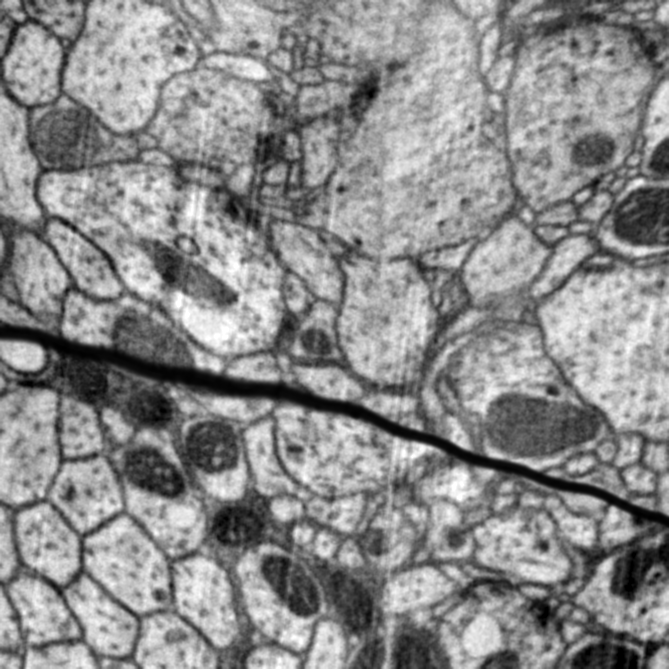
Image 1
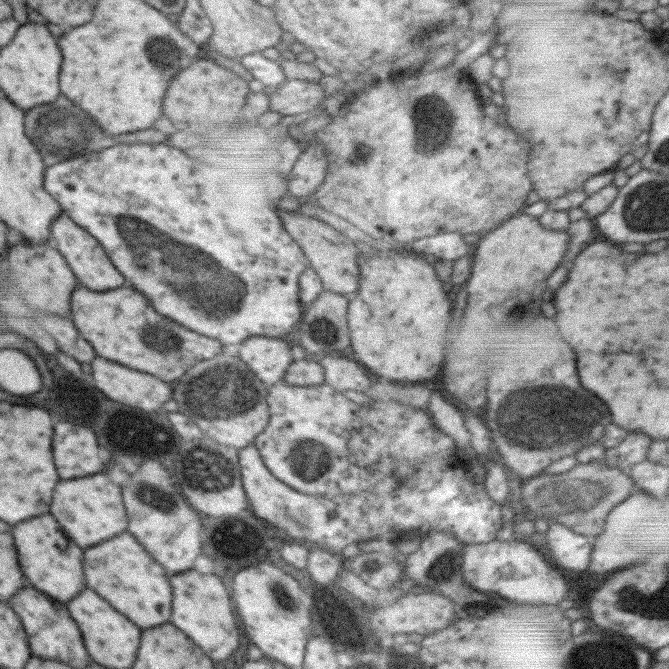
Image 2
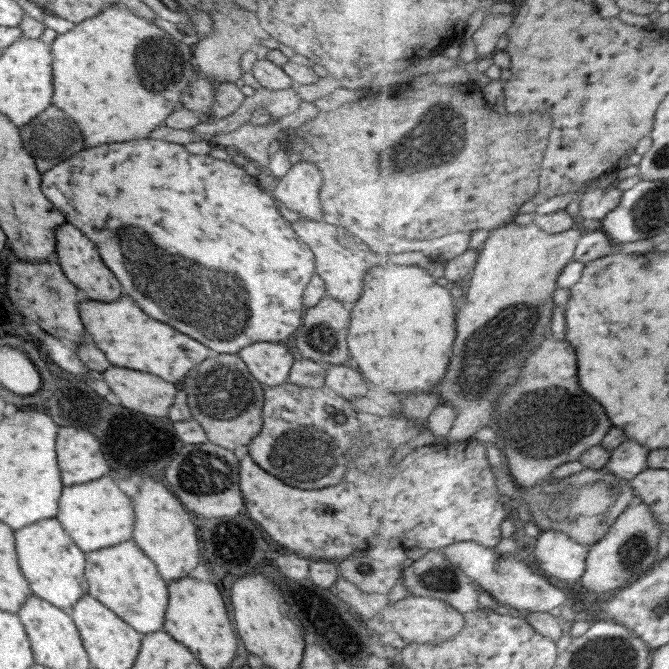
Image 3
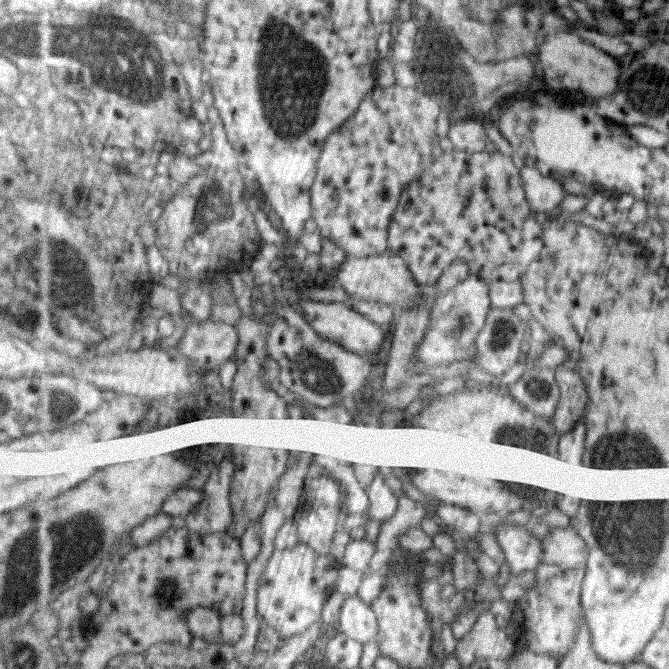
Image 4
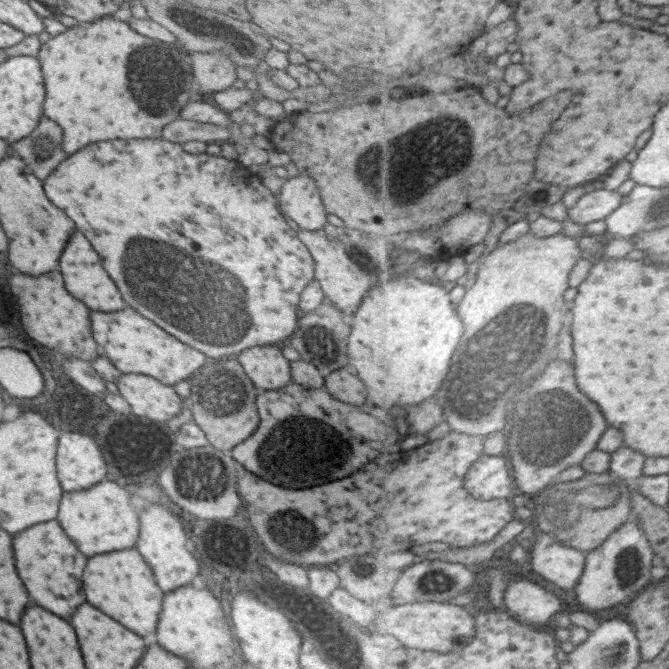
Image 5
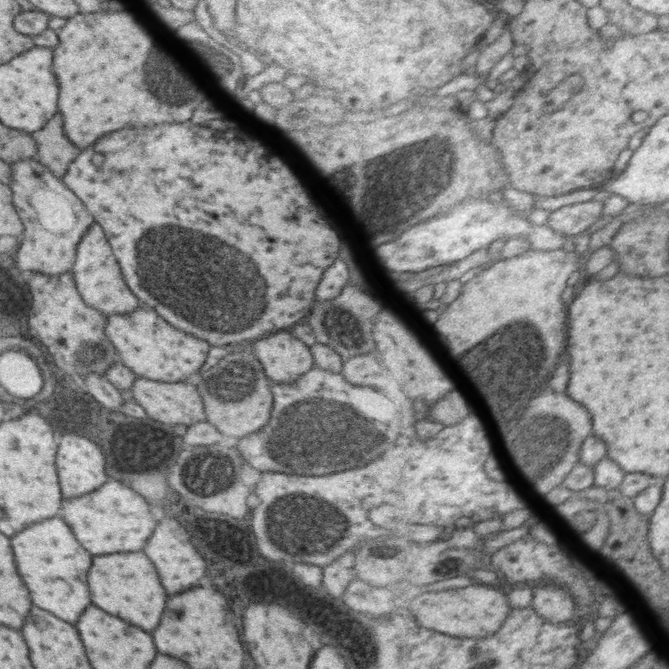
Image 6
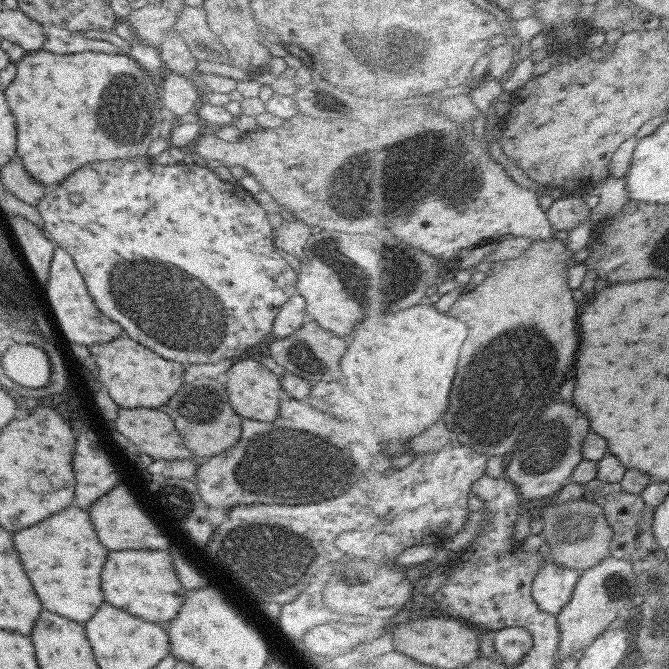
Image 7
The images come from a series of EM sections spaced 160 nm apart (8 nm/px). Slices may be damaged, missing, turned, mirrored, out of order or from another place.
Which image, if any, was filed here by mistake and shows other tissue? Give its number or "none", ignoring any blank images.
4

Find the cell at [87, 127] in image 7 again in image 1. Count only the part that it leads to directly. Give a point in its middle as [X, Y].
[126, 49]

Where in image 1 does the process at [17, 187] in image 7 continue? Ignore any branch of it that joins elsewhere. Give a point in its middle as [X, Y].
[66, 138]

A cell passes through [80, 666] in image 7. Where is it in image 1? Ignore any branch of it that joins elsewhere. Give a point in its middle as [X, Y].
[43, 617]

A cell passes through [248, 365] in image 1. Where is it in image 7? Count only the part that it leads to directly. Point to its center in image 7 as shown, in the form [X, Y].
[251, 390]

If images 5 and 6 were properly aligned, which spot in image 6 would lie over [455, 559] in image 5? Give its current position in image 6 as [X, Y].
[479, 538]

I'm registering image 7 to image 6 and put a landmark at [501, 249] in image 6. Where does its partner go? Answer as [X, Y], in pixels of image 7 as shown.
[510, 240]

